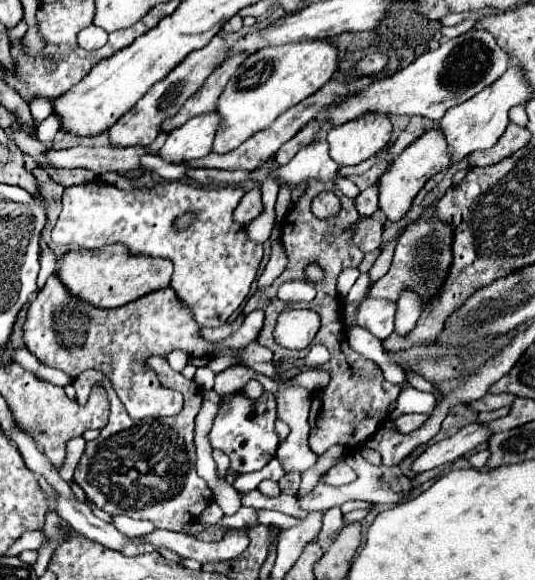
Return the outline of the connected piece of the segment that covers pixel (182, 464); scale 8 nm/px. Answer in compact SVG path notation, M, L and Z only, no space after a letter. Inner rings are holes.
M151 357L151 367L157 371L157 377L163 387L169 389L179 389L185 397L185 407L177 417L163 417L163 419L145 419L145 421L131 421L123 403L115 395L115 389L107 385L105 377L96 370L87 370L75 378L73 387L76 391L76 401L85 404L93 384L102 384L111 401L111 413L109 413L109 423L101 429L101 435L95 441L87 443L87 449L81 457L79 467L75 469L75 483L83 487L87 497L103 511L111 515L129 515L133 519L149 519L155 527L169 529L169 531L181 531L183 523L197 521L197 515L205 511L209 505L209 495L207 495L207 483L197 475L195 471L195 443L193 443L193 417L197 415L201 403L203 403L203 393L199 393L199 385L191 379L185 379L181 373L175 373L165 357Z

